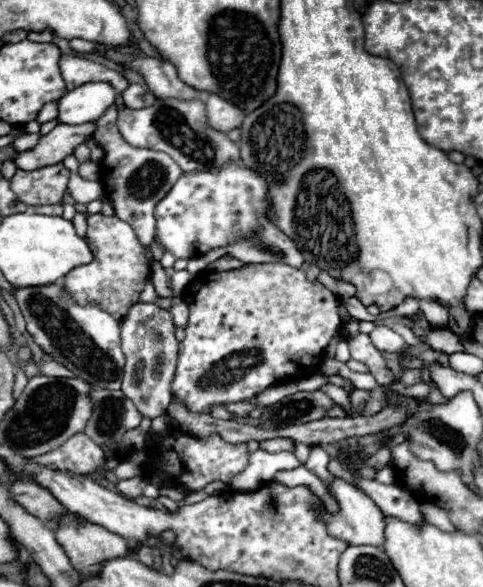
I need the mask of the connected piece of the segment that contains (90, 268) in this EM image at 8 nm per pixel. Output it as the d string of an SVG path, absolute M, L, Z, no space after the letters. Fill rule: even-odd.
M102 213L88 215L86 241L94 251L94 261L70 271L70 275L64 277L64 289L72 295L76 303L96 303L98 307L108 311L116 321L122 321L126 311L134 303L138 303L146 277L150 275L150 265L146 261L144 247L126 221L118 219L116 215L108 217Z

